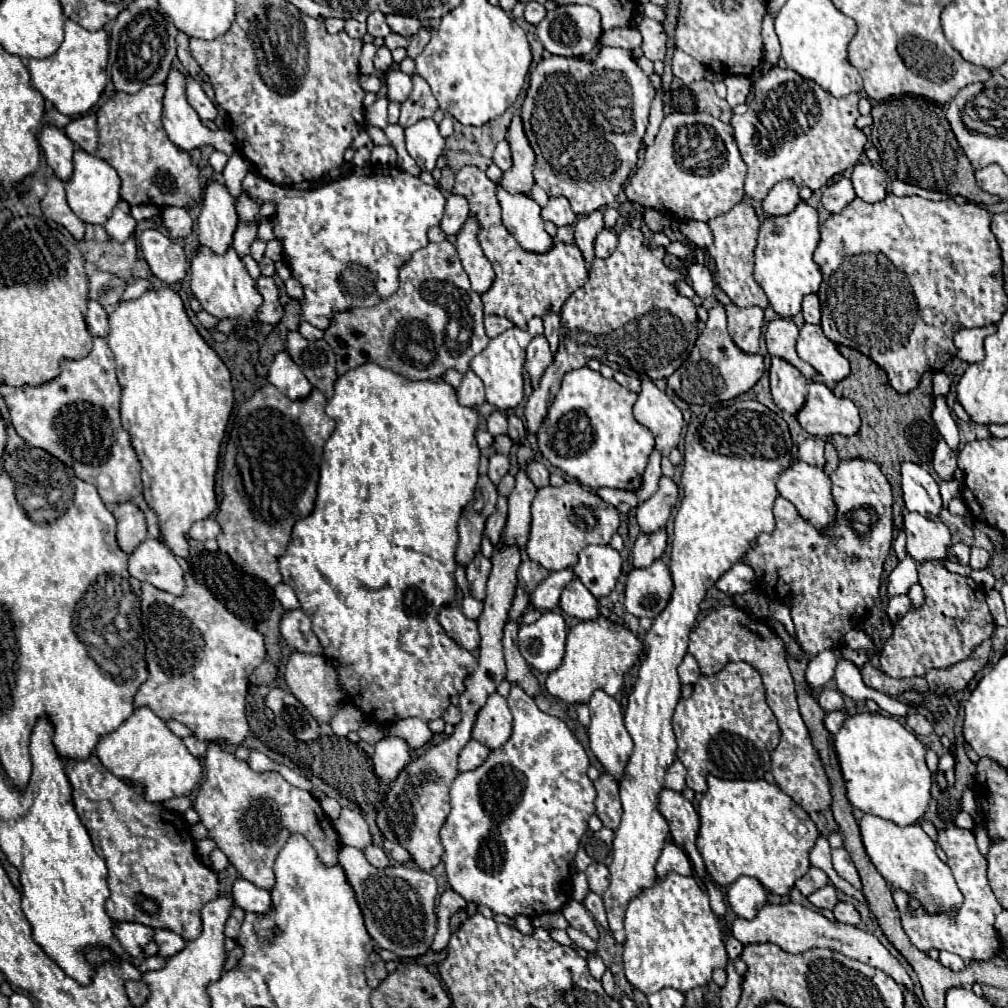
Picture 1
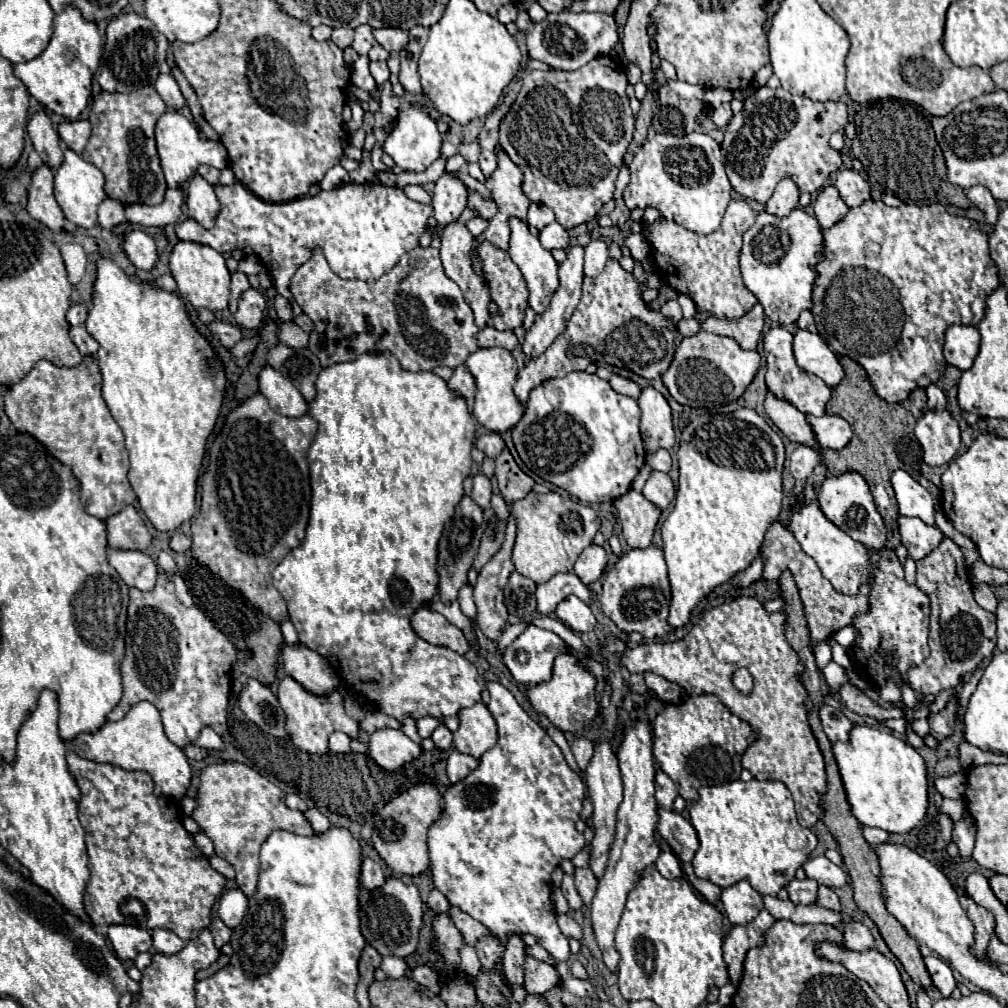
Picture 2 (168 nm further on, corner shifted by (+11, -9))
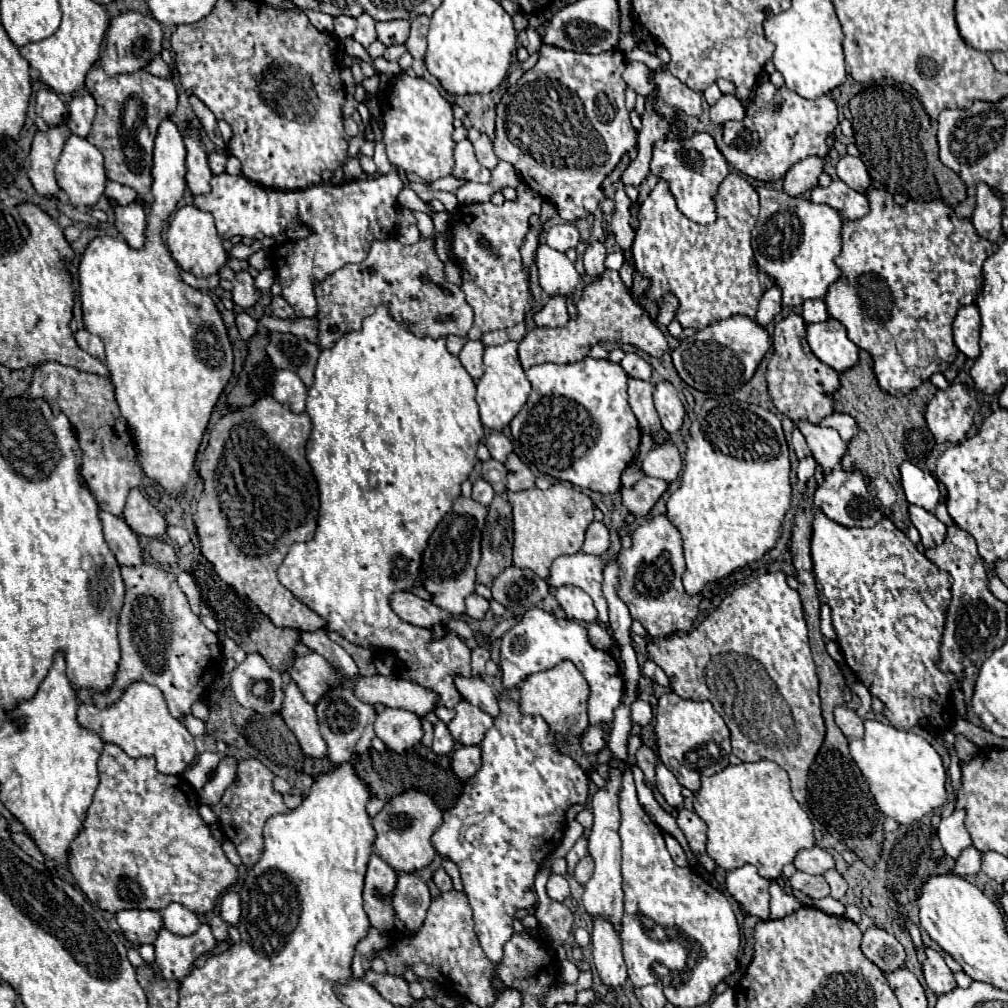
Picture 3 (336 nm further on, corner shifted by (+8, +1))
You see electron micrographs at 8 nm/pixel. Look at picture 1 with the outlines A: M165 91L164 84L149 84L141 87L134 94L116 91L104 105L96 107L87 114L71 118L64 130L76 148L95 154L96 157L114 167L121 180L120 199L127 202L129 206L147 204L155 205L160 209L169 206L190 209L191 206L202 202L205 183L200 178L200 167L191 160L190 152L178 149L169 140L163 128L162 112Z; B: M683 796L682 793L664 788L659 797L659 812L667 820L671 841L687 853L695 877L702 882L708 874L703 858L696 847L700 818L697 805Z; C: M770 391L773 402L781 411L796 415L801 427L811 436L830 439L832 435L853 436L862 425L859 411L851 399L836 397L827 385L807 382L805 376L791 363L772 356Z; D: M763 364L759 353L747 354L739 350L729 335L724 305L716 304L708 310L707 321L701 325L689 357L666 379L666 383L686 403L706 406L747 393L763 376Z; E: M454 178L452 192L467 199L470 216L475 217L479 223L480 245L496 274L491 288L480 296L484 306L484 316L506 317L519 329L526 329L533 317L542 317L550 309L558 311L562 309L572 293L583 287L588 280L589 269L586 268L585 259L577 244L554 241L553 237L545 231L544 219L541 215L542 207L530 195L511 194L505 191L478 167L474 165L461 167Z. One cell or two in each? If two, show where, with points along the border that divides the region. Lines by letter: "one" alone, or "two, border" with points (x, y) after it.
A: two, border (95, 110), (97, 124), (97, 146), (94, 150), (95, 153)
B: one
C: two, border (808, 382), (804, 402), (796, 416)
D: one
E: two, border (498, 186), (495, 198), (500, 207), (501, 222), (524, 250), (547, 252), (555, 241)

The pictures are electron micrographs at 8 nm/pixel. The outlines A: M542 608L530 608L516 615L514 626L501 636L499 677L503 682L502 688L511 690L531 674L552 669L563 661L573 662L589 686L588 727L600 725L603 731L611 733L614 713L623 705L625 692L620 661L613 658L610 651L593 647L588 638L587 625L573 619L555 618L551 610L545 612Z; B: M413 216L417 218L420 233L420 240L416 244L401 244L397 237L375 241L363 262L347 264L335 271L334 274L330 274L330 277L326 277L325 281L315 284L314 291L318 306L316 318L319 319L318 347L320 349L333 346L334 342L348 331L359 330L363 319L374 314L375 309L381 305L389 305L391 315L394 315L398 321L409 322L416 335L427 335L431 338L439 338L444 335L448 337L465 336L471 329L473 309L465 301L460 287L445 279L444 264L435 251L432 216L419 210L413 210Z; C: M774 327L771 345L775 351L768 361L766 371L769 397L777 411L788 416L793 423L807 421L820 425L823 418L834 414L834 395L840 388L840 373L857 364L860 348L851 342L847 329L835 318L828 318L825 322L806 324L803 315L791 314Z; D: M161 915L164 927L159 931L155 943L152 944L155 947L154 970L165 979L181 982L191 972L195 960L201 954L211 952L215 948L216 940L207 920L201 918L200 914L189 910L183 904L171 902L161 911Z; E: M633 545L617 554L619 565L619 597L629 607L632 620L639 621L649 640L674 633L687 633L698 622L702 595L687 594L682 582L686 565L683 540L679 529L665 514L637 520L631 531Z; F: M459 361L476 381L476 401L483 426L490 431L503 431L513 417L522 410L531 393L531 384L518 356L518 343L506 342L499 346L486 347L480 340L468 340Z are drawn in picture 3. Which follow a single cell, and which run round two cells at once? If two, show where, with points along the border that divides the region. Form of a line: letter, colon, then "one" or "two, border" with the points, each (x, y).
A: one
B: one
C: two, border (806, 324), (805, 339), (809, 348), (824, 363), (839, 373)
D: two, border (203, 919), (195, 931), (187, 935), (174, 933), (164, 927)
E: one
F: two, border (485, 346), (482, 356), (484, 370), (476, 381)

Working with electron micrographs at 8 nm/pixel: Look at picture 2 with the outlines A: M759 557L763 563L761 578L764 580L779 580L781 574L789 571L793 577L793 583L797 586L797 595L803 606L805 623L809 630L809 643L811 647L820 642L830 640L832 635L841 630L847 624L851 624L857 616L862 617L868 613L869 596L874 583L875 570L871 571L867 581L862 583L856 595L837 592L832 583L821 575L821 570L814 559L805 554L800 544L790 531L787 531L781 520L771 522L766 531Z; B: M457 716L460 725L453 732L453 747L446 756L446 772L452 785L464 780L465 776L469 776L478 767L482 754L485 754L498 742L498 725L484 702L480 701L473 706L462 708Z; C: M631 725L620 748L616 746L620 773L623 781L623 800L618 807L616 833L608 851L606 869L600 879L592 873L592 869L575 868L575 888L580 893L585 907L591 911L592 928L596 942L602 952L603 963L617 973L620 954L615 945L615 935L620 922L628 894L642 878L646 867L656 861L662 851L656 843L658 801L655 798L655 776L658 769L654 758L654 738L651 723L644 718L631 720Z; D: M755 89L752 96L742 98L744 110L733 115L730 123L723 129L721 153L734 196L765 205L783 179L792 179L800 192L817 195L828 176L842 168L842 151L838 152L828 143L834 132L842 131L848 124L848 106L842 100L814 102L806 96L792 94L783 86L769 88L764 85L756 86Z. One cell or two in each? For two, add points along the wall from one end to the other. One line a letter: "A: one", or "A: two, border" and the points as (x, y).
A: one
B: two, border (452, 748), (469, 753), (478, 759)
C: two, border (599, 879), (595, 893), (589, 906)
D: one

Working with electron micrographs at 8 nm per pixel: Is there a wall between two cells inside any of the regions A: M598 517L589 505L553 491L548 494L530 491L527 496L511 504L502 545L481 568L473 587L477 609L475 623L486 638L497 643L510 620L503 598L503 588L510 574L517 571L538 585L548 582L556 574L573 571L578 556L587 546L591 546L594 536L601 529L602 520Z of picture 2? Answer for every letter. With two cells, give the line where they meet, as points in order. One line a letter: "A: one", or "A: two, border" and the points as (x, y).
A: two, border (510, 510), (516, 522), (516, 535), (511, 551), (511, 561), (515, 570)

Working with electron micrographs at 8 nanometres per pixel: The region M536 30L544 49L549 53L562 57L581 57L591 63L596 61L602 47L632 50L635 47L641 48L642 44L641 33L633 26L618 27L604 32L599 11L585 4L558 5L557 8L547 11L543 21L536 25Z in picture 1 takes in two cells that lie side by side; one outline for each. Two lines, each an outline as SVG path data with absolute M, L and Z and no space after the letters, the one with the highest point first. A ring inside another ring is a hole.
M585 4L558 5L547 11L543 21L536 25L537 35L544 49L557 56L582 57L595 48L603 32L601 14Z
M633 26L618 27L606 32L603 31L600 40L595 44L595 48L581 58L593 63L598 58L598 53L602 47L609 46L632 50L635 47L641 48L641 44L642 38L638 28Z

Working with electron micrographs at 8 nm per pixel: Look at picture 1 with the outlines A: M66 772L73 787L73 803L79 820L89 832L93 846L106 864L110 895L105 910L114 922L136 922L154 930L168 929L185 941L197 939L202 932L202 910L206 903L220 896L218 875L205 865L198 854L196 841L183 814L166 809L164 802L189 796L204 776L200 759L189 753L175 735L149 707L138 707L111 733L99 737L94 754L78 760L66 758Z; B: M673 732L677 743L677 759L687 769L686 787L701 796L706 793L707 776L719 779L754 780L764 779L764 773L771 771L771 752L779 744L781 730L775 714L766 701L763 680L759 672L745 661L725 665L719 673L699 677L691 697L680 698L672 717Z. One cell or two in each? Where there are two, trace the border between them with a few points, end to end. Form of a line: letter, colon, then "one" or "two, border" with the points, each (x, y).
A: two, border (94, 754), (116, 776), (138, 783), (142, 787), (144, 797), (147, 800), (163, 804)
B: one

